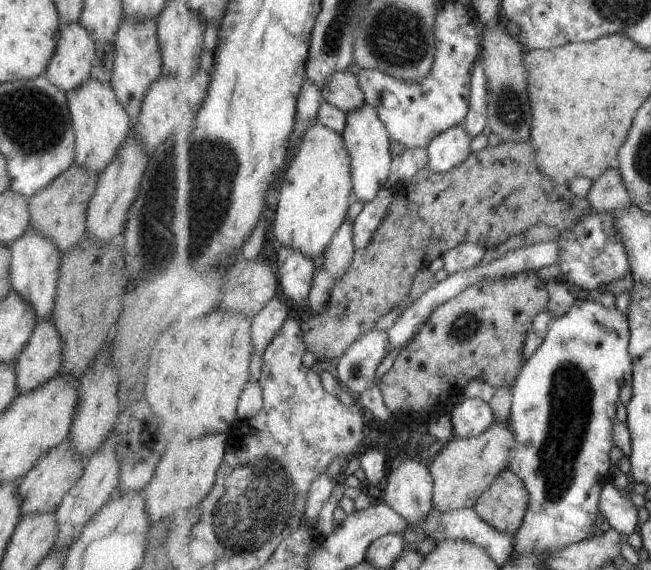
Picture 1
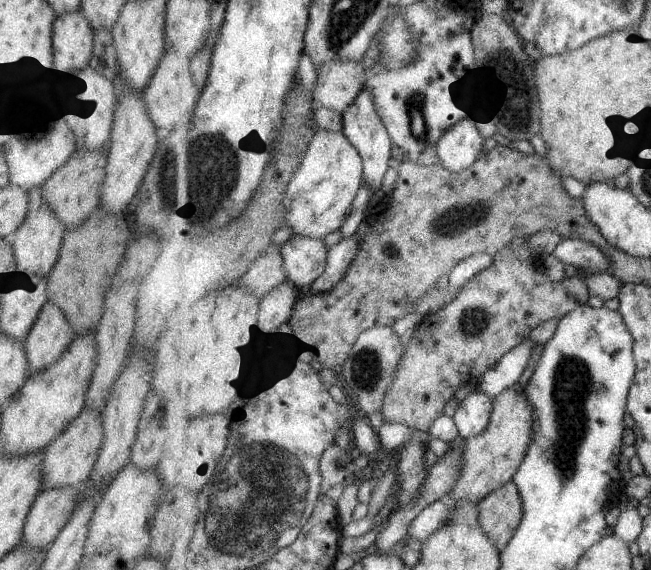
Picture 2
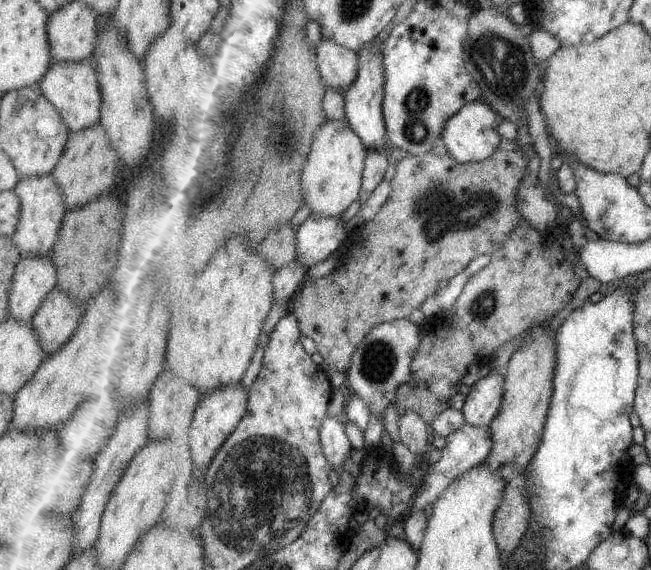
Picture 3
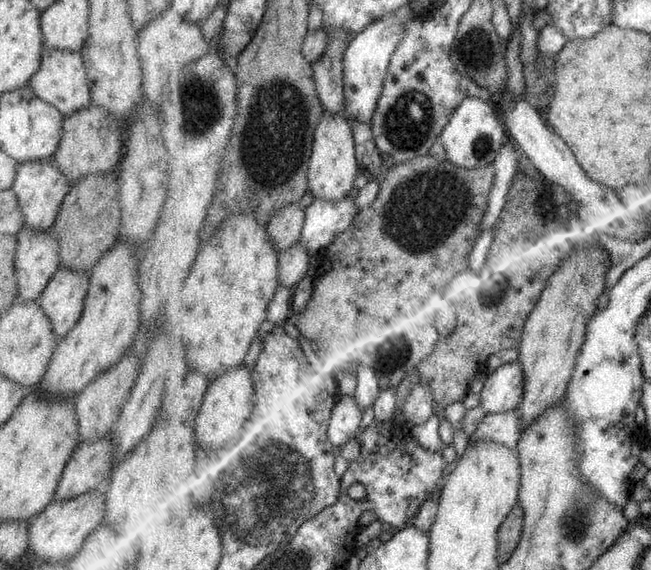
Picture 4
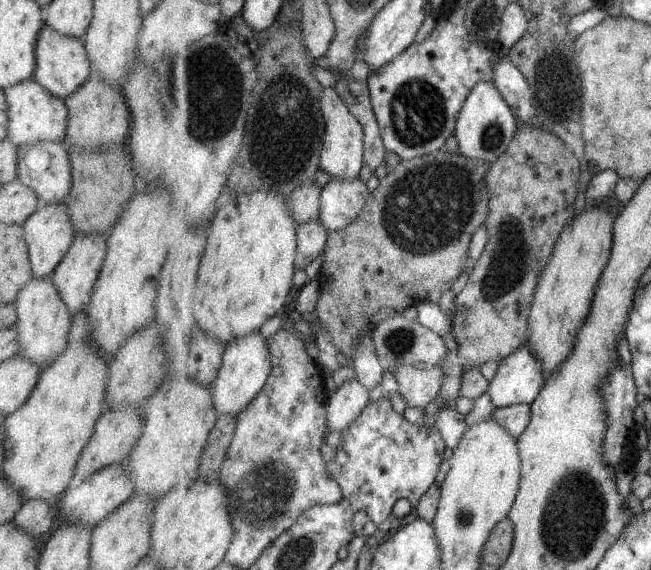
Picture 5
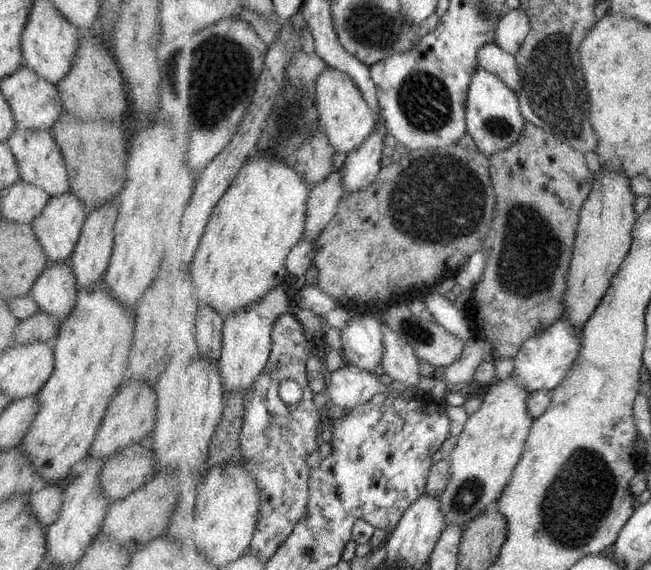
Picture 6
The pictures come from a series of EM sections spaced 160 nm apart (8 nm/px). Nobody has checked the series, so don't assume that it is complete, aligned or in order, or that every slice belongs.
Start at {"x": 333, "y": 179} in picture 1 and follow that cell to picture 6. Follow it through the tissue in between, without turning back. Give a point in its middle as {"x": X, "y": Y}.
{"x": 349, "y": 121}

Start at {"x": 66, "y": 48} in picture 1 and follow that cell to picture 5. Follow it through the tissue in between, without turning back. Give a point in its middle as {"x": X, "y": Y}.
{"x": 70, "y": 13}

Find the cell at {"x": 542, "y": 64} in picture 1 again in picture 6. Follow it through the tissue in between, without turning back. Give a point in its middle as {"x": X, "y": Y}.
{"x": 640, "y": 80}

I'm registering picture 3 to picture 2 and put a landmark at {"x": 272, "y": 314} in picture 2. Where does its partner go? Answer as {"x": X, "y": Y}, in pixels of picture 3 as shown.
{"x": 274, "y": 310}

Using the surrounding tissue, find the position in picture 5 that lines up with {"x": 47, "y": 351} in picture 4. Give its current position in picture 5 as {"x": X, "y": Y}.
{"x": 53, "y": 347}

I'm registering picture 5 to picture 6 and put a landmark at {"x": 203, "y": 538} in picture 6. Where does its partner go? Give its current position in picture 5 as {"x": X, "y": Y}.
{"x": 196, "y": 527}

